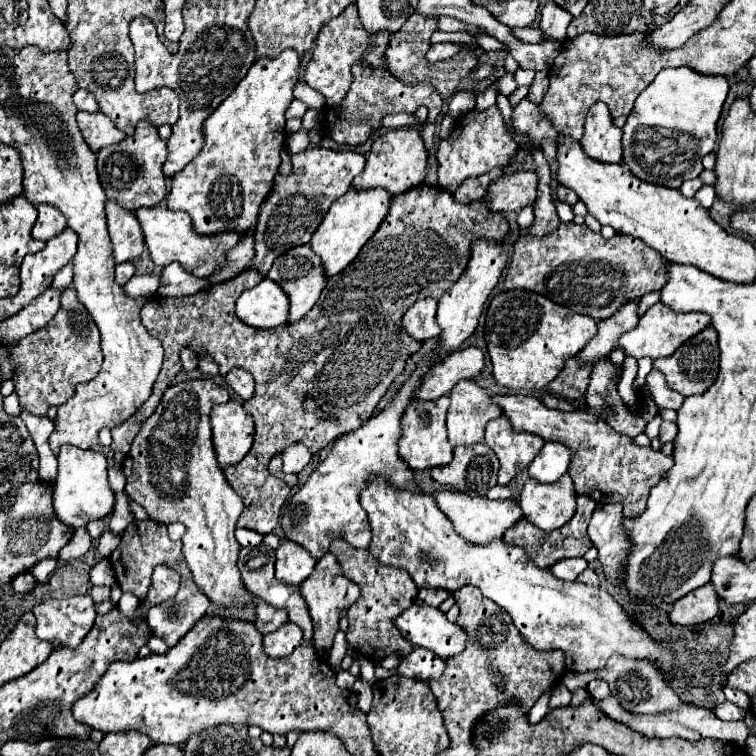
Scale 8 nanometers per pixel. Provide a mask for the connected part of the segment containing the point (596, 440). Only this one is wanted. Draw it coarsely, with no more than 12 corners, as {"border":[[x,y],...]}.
{"border":[[490,397],[516,431],[574,449],[572,481],[596,503],[646,509],[674,465],[588,411]]}

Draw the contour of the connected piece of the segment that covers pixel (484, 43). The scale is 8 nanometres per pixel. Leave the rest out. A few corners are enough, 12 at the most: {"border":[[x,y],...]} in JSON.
{"border":[[476,33],[472,37],[484,51],[504,49],[492,35]]}

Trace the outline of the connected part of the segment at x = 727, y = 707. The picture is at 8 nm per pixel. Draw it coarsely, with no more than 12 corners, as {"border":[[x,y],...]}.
{"border":[[724,701],[712,707],[718,719],[744,719],[748,711],[738,709],[734,703]]}

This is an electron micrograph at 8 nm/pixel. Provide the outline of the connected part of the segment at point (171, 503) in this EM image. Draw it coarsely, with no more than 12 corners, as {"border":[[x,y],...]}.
{"border":[[214,379],[168,387],[122,463],[151,520],[218,607],[254,599],[236,567],[242,499],[226,483]]}

